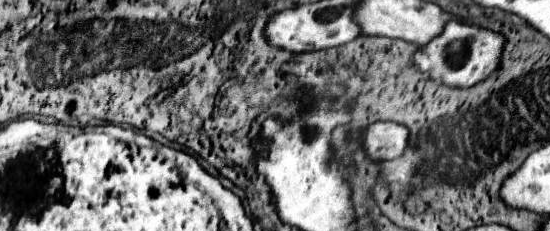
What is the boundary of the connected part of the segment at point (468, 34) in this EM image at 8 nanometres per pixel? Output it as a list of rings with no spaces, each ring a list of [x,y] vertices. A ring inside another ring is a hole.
[[[450,21],[444,27],[444,33],[436,39],[432,39],[426,47],[420,47],[414,65],[420,71],[426,71],[432,79],[442,79],[446,85],[454,87],[472,87],[484,77],[488,77],[494,69],[498,69],[498,59],[502,53],[504,37],[498,33],[492,33],[484,27],[476,25],[462,25],[456,21]]]

